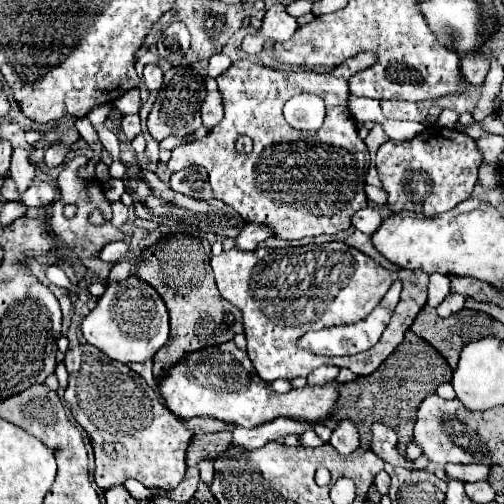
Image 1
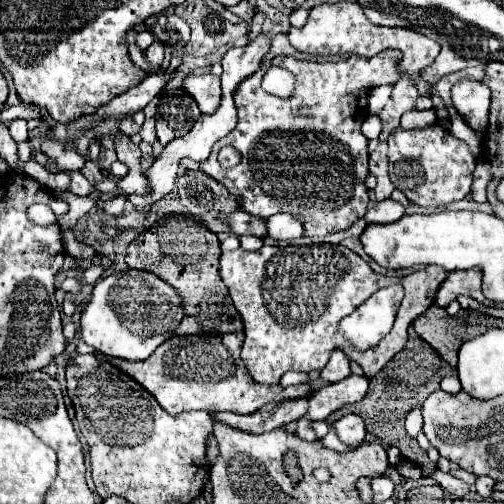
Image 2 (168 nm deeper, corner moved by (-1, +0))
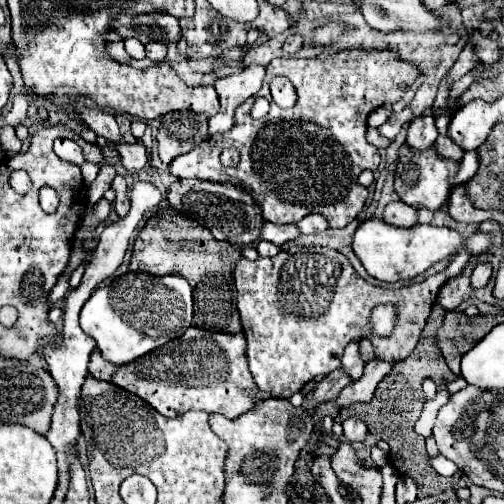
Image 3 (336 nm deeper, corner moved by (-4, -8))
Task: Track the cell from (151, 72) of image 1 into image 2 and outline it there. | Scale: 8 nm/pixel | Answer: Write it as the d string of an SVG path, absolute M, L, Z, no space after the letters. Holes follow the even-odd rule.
M154 42L146 52L146 60L150 64L150 68L160 68L162 66L162 56L164 56L164 48L160 42Z

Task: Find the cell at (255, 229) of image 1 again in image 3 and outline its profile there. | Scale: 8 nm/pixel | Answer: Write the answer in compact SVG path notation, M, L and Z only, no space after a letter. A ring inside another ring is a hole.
M313 212L311 216L305 216L303 220L299 220L297 226L299 226L301 234L317 234L317 232L325 232L329 228L325 216L317 214L317 212Z

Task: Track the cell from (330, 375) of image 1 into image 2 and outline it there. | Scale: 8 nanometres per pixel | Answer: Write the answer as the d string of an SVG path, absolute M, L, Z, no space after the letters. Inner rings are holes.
M334 350L328 364L322 368L320 378L328 384L332 382L340 382L344 378L350 376L350 360L342 354L342 350Z

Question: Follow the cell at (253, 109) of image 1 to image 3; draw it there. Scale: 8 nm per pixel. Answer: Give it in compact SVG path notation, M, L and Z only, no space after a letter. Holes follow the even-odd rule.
M343 50L335 54L323 52L315 58L275 58L267 66L263 88L235 110L235 124L231 132L213 136L191 152L177 156L169 164L169 172L177 178L199 178L209 182L231 182L243 186L247 188L247 192L251 192L251 196L255 196L255 202L263 208L263 218L273 224L299 222L303 216L319 212L327 218L331 228L345 228L357 218L367 200L367 188L357 184L357 176L363 170L377 170L381 160L379 150L365 140L367 116L379 106L395 104L397 100L401 100L405 96L403 86L413 86L419 76L421 72L415 64L403 60L391 50ZM273 76L287 76L293 82L299 100L289 110L281 110L275 102L271 102L271 112L265 118L253 120L249 114L253 100L259 96L271 100L269 82ZM223 148L237 148L241 152L241 160L237 166L229 168L221 164L219 154Z

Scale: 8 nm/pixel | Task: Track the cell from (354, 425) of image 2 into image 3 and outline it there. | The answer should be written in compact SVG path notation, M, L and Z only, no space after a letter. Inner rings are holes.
M347 418L343 422L343 430L345 430L343 434L349 442L363 442L367 436L367 426L359 418Z

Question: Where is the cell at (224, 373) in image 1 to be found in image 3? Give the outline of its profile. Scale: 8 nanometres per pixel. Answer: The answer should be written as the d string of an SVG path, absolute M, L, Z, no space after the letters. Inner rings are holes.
M191 326L181 338L171 340L165 346L151 350L147 356L123 366L103 360L101 352L95 348L89 362L89 374L97 380L117 384L119 388L137 394L149 406L169 418L175 418L187 410L203 410L209 414L219 412L227 418L237 418L251 410L257 400L271 398L271 394L259 392L247 368L243 332L211 332Z

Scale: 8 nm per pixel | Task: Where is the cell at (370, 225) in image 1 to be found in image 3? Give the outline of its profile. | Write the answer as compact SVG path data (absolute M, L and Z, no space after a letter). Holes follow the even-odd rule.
M391 202L383 210L383 220L393 226L405 226L411 228L417 224L417 210L407 206L405 202Z

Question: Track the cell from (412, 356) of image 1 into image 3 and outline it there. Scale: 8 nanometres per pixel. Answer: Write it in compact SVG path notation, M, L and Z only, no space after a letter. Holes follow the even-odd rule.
M439 302L433 304L431 308L431 314L429 314L429 320L427 320L427 328L423 330L421 334L421 340L417 344L417 348L401 362L397 362L393 366L393 370L377 384L375 388L375 396L371 402L367 404L351 404L347 408L341 408L339 416L335 418L337 422L343 422L347 420L349 416L353 418L361 418L369 432L383 438L387 444L389 444L389 462L393 464L393 468L397 470L397 474L401 476L409 476L415 480L417 484L417 498L425 498L425 496L433 496L433 494L441 494L441 492L447 492L447 490L453 490L457 480L461 478L461 472L457 472L455 476L451 478L445 478L445 476L439 476L427 462L427 450L425 450L425 438L419 436L413 426L415 422L419 420L419 414L421 414L421 408L423 408L423 402L425 402L425 392L421 388L423 380L425 378L433 378L437 384L441 384L443 380L445 382L451 382L455 380L455 374L449 372L449 366L445 364L443 356L441 356L441 350L435 342L437 338L437 330L439 326L443 324L443 318L445 318L445 310Z

